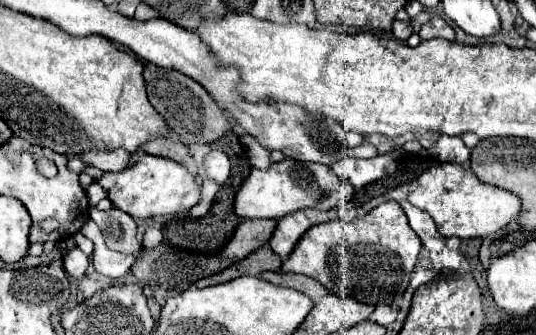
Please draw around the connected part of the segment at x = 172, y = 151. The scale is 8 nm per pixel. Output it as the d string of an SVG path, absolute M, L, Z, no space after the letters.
M157 137L153 141L147 141L141 145L141 151L157 157L173 159L181 165L185 165L193 175L197 175L197 163L191 155L191 151L177 139L177 137Z

